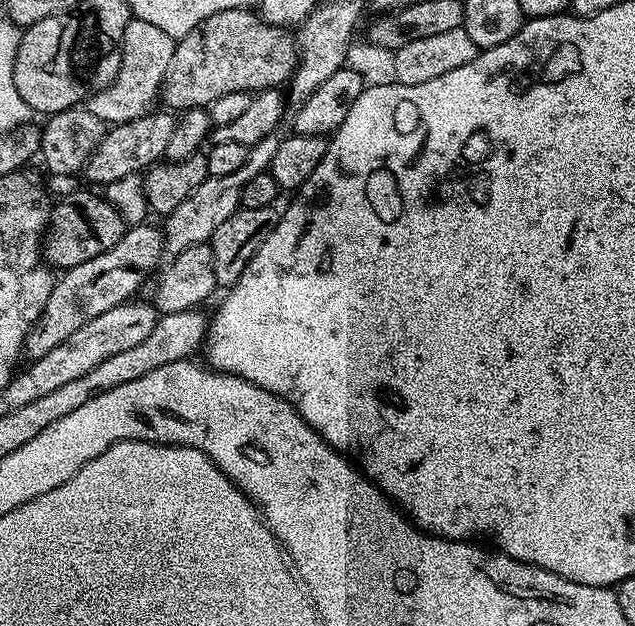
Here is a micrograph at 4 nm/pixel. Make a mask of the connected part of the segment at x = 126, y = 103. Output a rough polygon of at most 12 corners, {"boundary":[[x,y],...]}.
{"boundary":[[132,19],[116,79],[85,102],[110,127],[151,112],[175,38]]}

